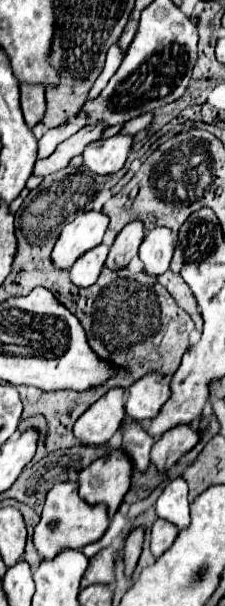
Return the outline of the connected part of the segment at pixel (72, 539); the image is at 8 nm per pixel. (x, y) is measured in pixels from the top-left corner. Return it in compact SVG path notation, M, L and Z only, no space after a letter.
M58 482L46 496L40 524L34 530L34 546L42 558L56 558L66 548L80 550L82 546L96 542L108 530L108 506L106 504L88 504L78 496L78 482Z

